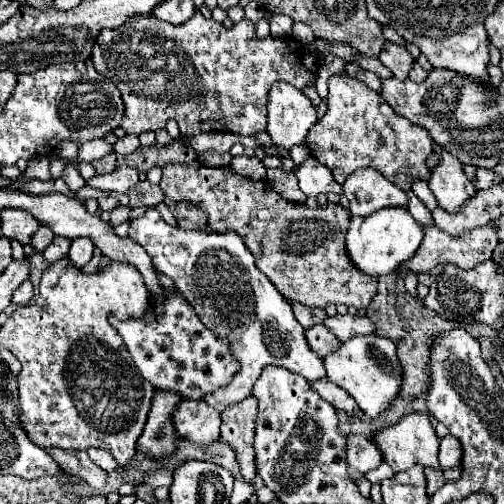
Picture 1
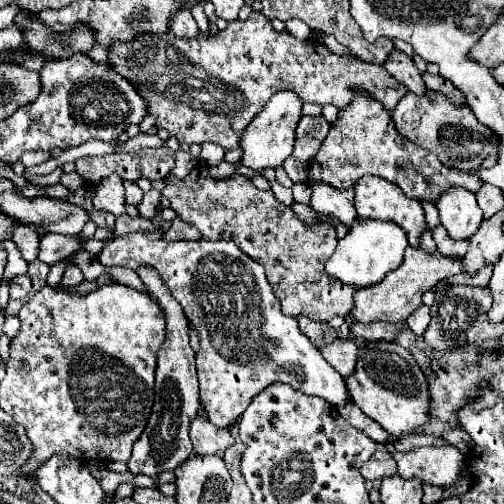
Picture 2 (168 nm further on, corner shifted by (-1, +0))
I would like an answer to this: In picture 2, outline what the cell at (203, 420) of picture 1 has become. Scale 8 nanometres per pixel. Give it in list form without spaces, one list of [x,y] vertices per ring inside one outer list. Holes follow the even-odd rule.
[[[196,416],[190,426],[190,440],[196,454],[218,454],[222,456],[234,438],[228,428],[216,428],[210,420]]]

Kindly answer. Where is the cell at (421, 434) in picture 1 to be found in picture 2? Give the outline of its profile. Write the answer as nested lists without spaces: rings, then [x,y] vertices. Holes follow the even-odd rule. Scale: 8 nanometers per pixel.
[[[430,446],[412,452],[392,452],[398,462],[398,476],[410,480],[418,478],[432,486],[452,486],[460,480],[464,468],[464,454],[456,446]]]

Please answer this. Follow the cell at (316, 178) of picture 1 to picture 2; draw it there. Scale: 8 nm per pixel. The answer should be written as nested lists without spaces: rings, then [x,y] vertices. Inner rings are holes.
[[[316,184],[316,186],[312,186],[312,208],[318,214],[326,214],[326,216],[338,218],[350,230],[352,222],[356,220],[354,190],[336,192],[336,188],[328,188],[328,186]]]

